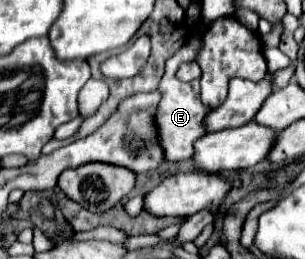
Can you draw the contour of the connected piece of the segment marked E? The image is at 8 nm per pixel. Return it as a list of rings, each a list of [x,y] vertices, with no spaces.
[[[192,38],[175,54],[167,60],[165,66],[165,74],[157,86],[159,94],[161,94],[161,102],[155,114],[155,126],[157,126],[157,140],[161,144],[161,148],[165,150],[165,160],[169,162],[179,162],[179,160],[187,160],[193,154],[193,142],[197,138],[201,138],[205,134],[203,130],[203,118],[209,112],[207,106],[203,106],[203,102],[199,100],[199,80],[193,82],[181,82],[175,72],[177,66],[181,62],[190,62],[194,60],[202,47],[201,38]]]

